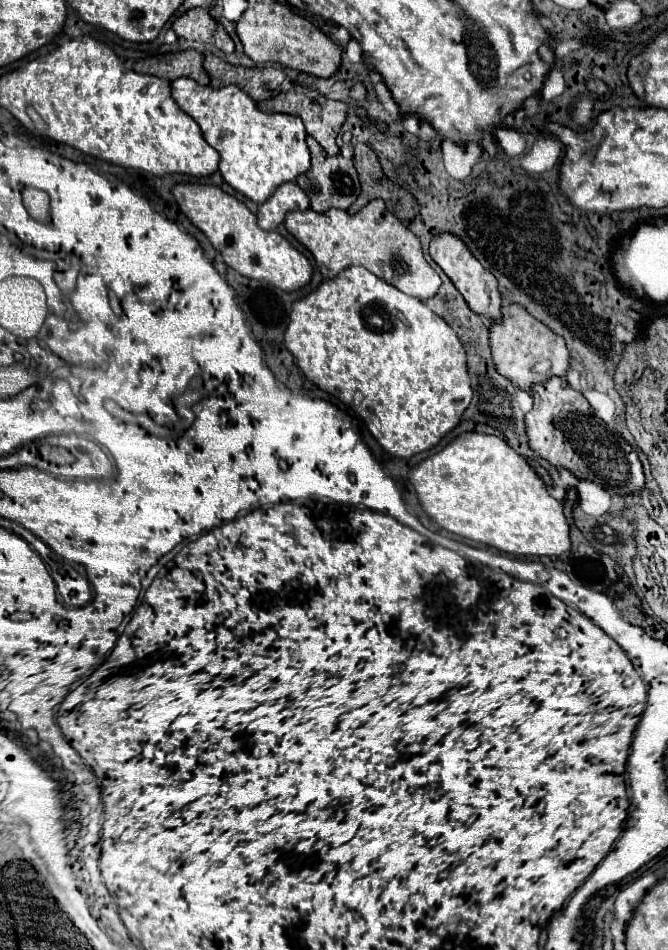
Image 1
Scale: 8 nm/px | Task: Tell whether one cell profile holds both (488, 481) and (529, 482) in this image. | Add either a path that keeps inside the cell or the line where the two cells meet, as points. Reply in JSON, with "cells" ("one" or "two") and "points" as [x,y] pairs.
{"cells":"one","points":[[510,481]]}

